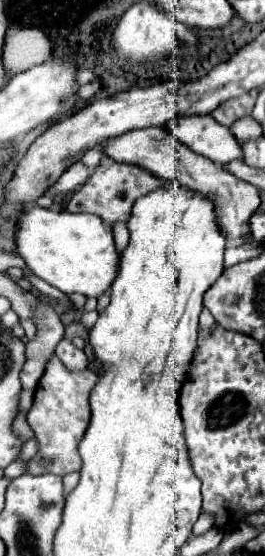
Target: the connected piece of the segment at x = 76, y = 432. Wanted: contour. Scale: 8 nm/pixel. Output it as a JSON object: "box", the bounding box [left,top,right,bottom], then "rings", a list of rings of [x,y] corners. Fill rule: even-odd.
{"box":[28,355,98,475],"rings":[[[56,355],[46,365],[46,371],[36,387],[34,405],[28,411],[28,425],[36,433],[36,439],[40,443],[40,451],[34,459],[28,461],[28,473],[40,475],[44,471],[50,471],[54,475],[68,475],[72,471],[78,471],[82,461],[78,455],[78,443],[90,423],[90,405],[88,397],[94,385],[98,383],[98,371],[84,369],[80,373],[70,373],[60,363]],[[44,461],[48,461],[44,465]]]}

